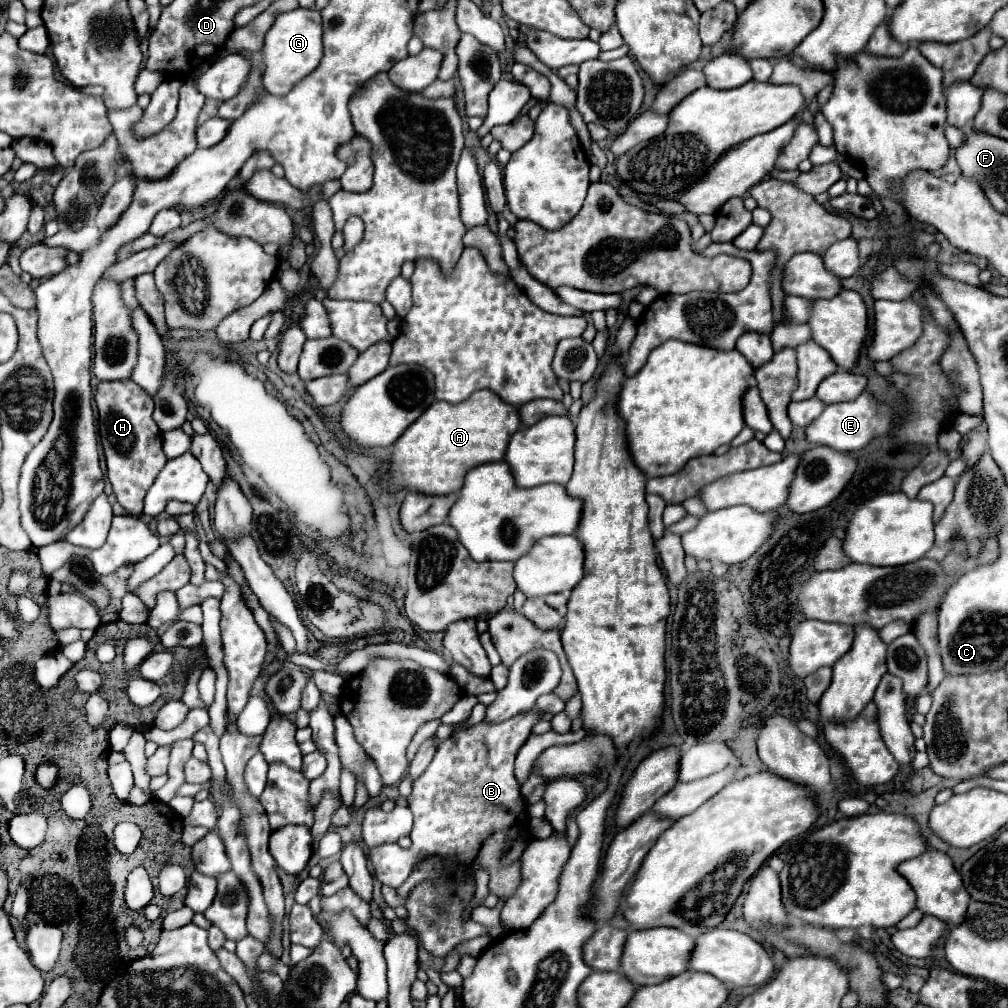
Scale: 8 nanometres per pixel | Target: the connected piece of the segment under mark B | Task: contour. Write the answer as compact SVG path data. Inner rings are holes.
M538 712L528 714L516 714L516 718L510 718L500 724L488 724L480 722L472 728L464 728L454 732L448 740L444 740L426 772L412 784L412 794L408 796L408 808L414 814L414 828L412 828L412 846L408 850L399 847L396 843L384 844L370 850L370 860L376 870L376 878L380 878L382 884L388 884L392 888L398 888L406 882L406 878L412 874L416 862L424 856L440 856L440 858L452 858L454 868L440 878L424 880L418 886L412 888L404 908L408 910L406 926L410 932L416 934L418 942L432 954L446 958L458 944L472 940L476 936L486 934L486 928L482 924L476 924L474 920L464 920L464 910L468 908L470 900L474 898L474 878L476 872L488 870L490 882L488 888L492 894L496 894L500 900L508 900L516 888L522 882L520 872L520 860L512 864L502 864L504 856L510 852L512 844L520 836L528 836L528 816L526 806L520 796L520 784L514 778L514 760L520 750L520 746L526 742L526 738L532 732L532 726L538 722Z

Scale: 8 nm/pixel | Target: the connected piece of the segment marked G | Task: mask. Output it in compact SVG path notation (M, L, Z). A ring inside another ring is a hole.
M296 8L280 14L264 40L264 88L274 96L288 94L322 60L322 16L314 8Z

